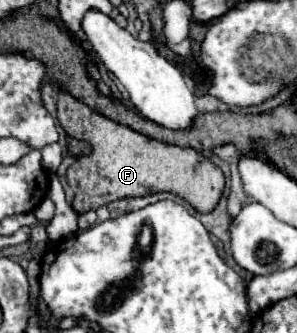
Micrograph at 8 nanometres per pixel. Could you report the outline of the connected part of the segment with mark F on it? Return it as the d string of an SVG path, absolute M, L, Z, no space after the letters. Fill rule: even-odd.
M58 91L58 121L70 137L92 145L92 153L84 159L76 159L66 173L68 185L74 189L72 209L76 213L86 213L90 209L96 211L98 207L124 197L144 197L162 191L182 197L198 213L210 213L224 193L226 181L222 171L198 151L154 141L142 133L118 125L94 113L66 91Z

